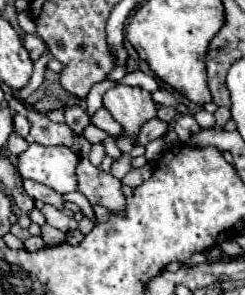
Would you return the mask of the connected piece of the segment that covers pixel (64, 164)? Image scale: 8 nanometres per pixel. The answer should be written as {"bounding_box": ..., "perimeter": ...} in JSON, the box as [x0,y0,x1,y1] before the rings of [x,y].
{"bounding_box":[18,144,80,194],"perimeter":[[[30,144],[28,150],[18,154],[18,174],[36,180],[58,194],[78,190],[76,166],[80,156],[68,146],[42,146]]]}

